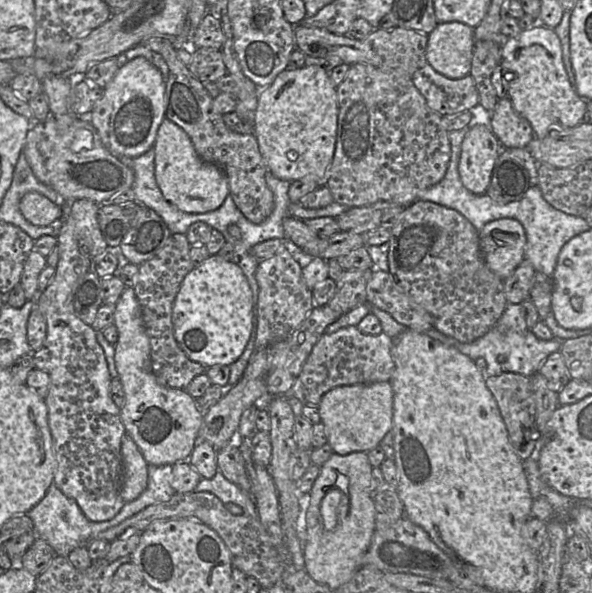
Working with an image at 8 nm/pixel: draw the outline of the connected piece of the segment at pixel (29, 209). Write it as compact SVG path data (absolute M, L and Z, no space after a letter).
M31 191L23 195L19 209L24 218L35 226L50 226L64 216L62 205L58 205L39 192Z

